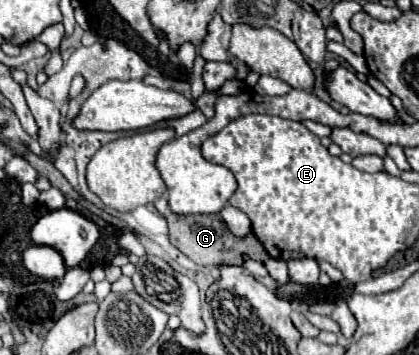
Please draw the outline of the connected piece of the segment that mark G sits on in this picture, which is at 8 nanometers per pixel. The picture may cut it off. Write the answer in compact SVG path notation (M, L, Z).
M173 213L167 217L167 223L169 223L171 243L197 265L213 265L213 267L239 265L243 267L245 253L259 263L265 263L269 259L265 247L259 243L259 239L253 233L245 237L231 235L231 231L227 231L227 225L219 219L219 215L175 215Z

